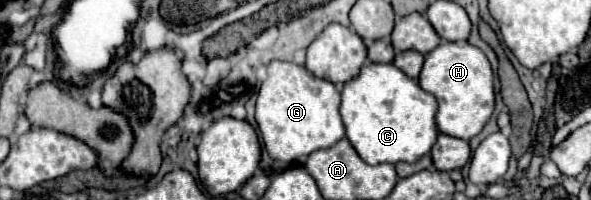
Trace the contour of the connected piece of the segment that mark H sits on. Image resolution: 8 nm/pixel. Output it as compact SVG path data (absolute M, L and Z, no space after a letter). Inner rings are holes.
M442 42L438 48L434 48L432 52L424 56L424 66L418 76L420 88L434 94L438 102L438 112L436 112L438 130L442 134L462 138L462 140L470 140L472 136L476 136L484 128L484 124L490 120L494 112L494 84L492 82L494 82L494 74L492 74L488 58L484 56L480 48L468 42Z

